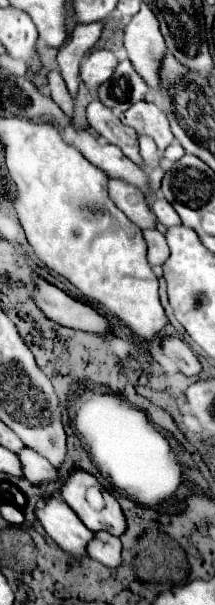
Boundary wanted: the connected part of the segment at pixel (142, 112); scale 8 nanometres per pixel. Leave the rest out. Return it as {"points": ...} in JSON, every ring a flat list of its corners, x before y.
{"points":[[136,102,132,108,120,114,120,120,126,126,134,128,138,134,150,136,160,150,166,150,174,140,168,118,156,104]]}

